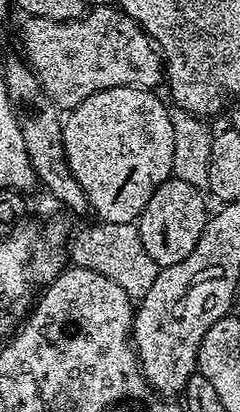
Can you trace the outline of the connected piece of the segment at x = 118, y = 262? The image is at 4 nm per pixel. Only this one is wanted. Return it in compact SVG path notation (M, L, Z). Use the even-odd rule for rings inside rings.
M95 222L95 225L83 229L76 238L74 235L69 246L69 258L74 267L96 270L117 282L133 300L140 300L149 292L160 269L145 250L136 223Z

